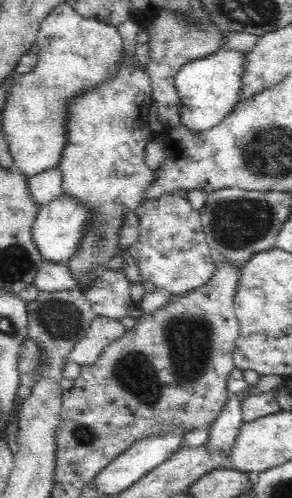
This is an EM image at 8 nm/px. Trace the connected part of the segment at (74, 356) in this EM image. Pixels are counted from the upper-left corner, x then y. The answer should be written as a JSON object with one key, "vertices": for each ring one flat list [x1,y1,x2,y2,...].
{"vertices":[[96,315,85,333,85,337,70,351,69,361,81,365,93,363,101,349,125,333,126,329,119,320]]}

